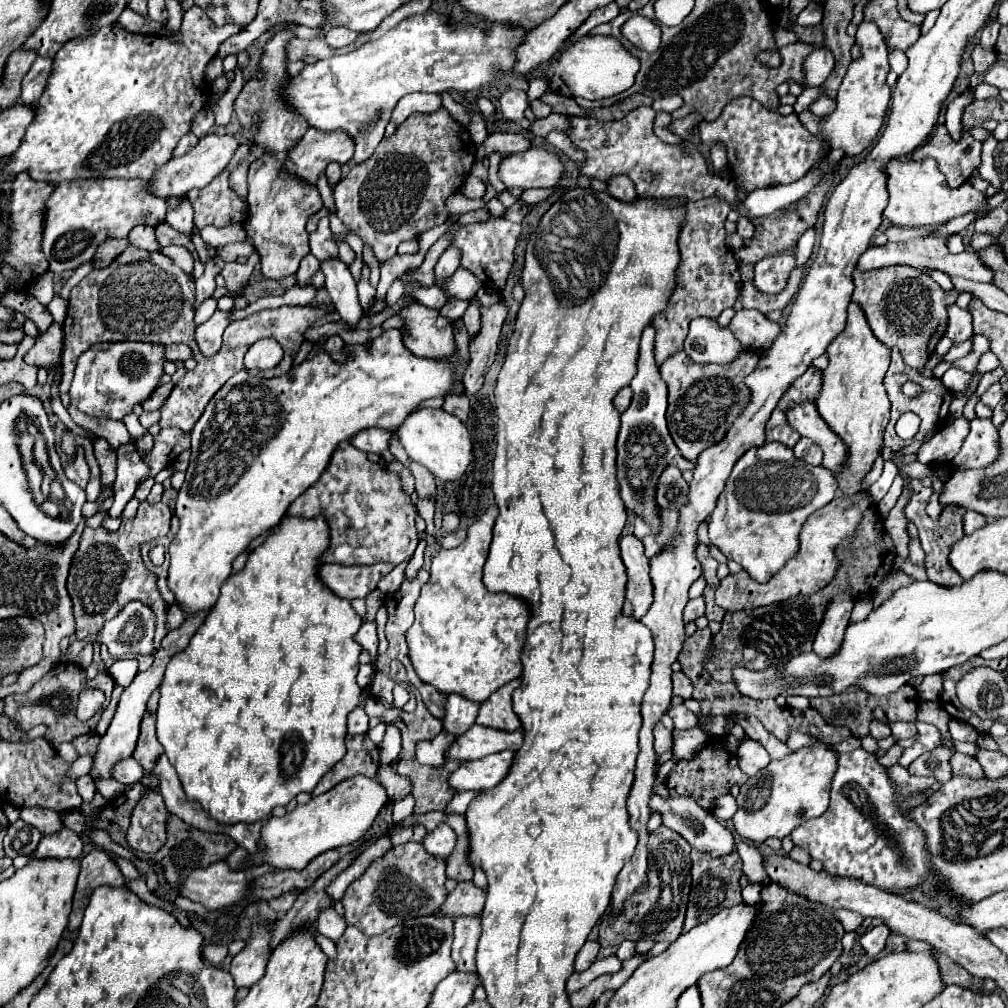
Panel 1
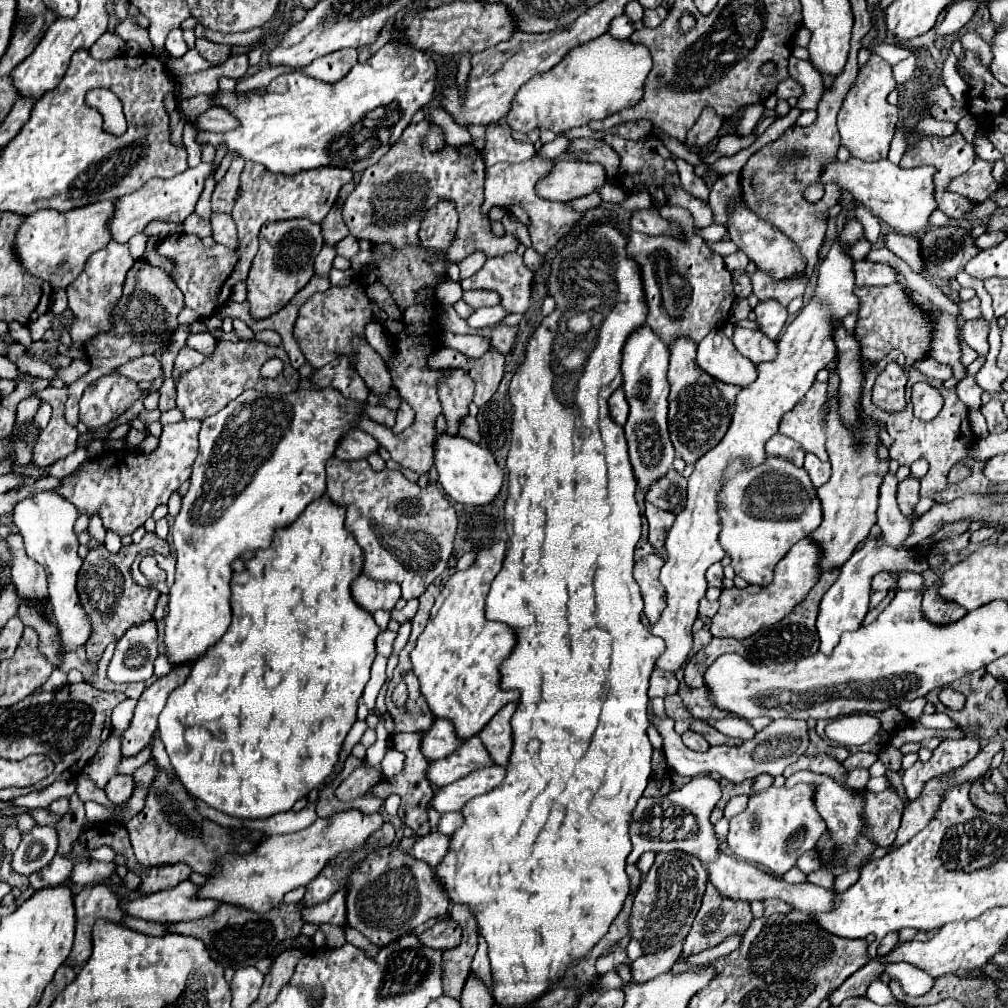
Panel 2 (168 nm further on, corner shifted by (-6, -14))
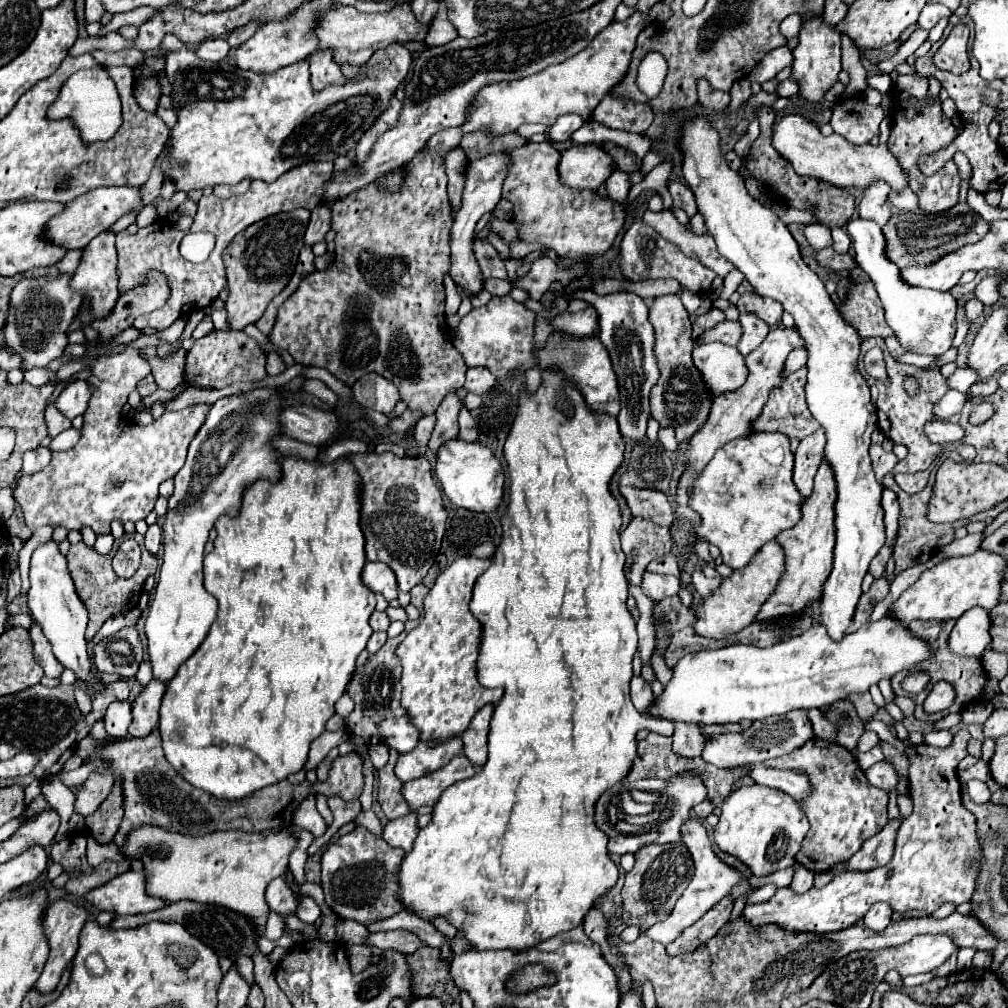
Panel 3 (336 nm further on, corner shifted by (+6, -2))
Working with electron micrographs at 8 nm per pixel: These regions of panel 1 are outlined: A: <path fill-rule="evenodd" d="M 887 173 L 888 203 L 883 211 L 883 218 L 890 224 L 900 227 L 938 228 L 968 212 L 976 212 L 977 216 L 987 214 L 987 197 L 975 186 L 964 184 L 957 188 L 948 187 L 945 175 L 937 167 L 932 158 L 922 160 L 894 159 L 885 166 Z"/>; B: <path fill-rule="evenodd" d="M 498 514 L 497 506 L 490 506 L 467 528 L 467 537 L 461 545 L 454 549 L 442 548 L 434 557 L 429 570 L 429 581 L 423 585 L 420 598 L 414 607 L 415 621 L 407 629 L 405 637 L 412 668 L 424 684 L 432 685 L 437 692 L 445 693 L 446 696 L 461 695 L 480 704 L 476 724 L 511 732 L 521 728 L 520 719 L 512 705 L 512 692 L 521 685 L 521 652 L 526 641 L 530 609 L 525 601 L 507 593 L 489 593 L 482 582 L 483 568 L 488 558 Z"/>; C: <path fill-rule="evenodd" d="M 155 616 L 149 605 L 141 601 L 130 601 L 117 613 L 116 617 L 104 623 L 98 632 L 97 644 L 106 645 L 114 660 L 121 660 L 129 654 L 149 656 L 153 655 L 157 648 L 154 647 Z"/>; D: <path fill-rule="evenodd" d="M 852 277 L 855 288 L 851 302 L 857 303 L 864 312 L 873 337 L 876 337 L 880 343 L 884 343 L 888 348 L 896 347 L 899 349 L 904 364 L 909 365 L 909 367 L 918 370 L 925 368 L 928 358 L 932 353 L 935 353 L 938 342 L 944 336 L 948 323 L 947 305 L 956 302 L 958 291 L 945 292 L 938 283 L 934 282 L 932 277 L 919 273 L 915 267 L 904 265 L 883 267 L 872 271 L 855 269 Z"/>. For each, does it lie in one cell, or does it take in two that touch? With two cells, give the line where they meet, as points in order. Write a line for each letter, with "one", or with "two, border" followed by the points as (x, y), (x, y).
A: one
B: two, border (520, 678), (514, 678), (506, 682), (480, 704)
C: one
D: one

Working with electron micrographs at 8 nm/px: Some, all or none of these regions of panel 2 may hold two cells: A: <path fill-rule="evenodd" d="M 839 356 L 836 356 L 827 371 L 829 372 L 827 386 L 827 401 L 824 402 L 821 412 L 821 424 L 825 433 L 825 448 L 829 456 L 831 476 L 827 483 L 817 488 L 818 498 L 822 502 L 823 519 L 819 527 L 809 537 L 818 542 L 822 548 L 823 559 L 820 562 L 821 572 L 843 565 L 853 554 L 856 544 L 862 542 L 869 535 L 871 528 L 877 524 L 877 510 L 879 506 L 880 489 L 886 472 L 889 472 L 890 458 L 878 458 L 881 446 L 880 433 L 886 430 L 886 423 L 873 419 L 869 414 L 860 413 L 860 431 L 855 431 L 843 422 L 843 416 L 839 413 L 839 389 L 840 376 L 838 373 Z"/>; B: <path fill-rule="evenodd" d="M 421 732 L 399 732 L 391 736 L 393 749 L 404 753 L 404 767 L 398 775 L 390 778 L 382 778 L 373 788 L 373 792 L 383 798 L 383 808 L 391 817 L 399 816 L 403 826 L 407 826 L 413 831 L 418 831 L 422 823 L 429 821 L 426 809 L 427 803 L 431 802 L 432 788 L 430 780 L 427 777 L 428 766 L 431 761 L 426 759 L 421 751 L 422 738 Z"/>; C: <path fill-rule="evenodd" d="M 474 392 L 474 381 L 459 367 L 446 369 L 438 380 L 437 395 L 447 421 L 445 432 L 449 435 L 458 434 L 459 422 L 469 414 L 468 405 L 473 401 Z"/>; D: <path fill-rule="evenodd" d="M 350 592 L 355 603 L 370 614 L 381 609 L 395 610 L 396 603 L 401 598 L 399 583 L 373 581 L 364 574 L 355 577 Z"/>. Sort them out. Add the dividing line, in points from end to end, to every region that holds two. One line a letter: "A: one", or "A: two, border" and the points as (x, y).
A: one
B: two, border (384, 799), (392, 792), (395, 792), (400, 797), (397, 814)
C: one
D: one

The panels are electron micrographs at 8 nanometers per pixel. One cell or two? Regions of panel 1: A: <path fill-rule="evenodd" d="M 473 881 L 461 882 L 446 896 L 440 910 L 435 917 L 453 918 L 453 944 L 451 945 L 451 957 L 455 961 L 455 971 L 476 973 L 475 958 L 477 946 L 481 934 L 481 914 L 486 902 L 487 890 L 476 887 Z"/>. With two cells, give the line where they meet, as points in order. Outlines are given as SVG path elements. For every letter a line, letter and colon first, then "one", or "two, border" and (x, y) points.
A: two, border (480, 916), (462, 915), (453, 918)

